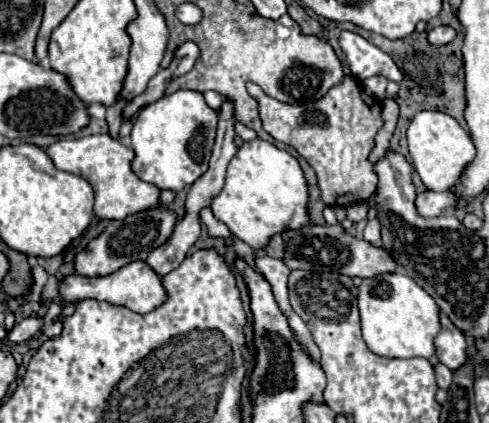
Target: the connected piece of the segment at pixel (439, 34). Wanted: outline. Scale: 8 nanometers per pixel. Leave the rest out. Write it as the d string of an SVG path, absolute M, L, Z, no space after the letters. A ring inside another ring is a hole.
M434 27L428 31L428 41L430 45L448 45L456 37L456 31L452 27Z

